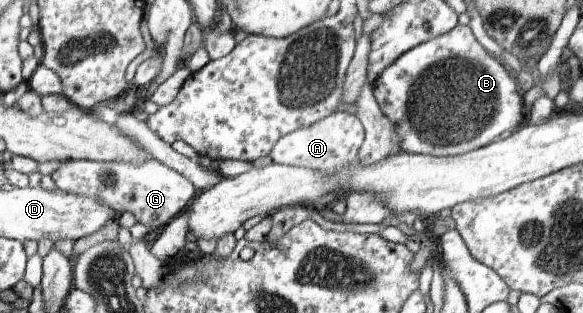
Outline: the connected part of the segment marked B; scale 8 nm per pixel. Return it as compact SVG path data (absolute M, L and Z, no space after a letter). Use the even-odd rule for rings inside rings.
M458 23L453 30L407 51L370 86L382 113L396 127L400 150L412 154L458 156L498 140L504 131L515 132L526 123L522 91L495 56L482 47L469 25Z

